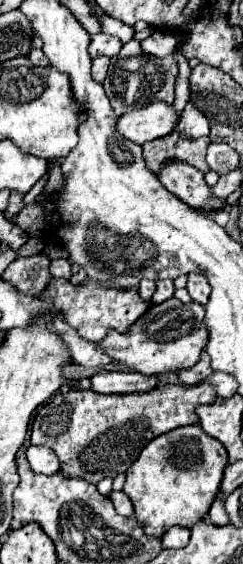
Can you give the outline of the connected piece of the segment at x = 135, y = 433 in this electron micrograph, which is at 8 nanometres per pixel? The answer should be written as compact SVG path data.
M205 381L193 387L159 385L145 393L125 393L125 395L101 395L93 391L69 391L67 395L57 393L51 403L43 405L37 411L33 421L33 431L31 431L31 445L51 447L61 461L61 473L65 473L65 477L81 477L97 483L103 477L115 477L119 473L125 473L139 457L141 449L157 435L163 435L181 425L197 423L199 417L195 415L195 407L209 405L215 399L217 399L215 387Z

